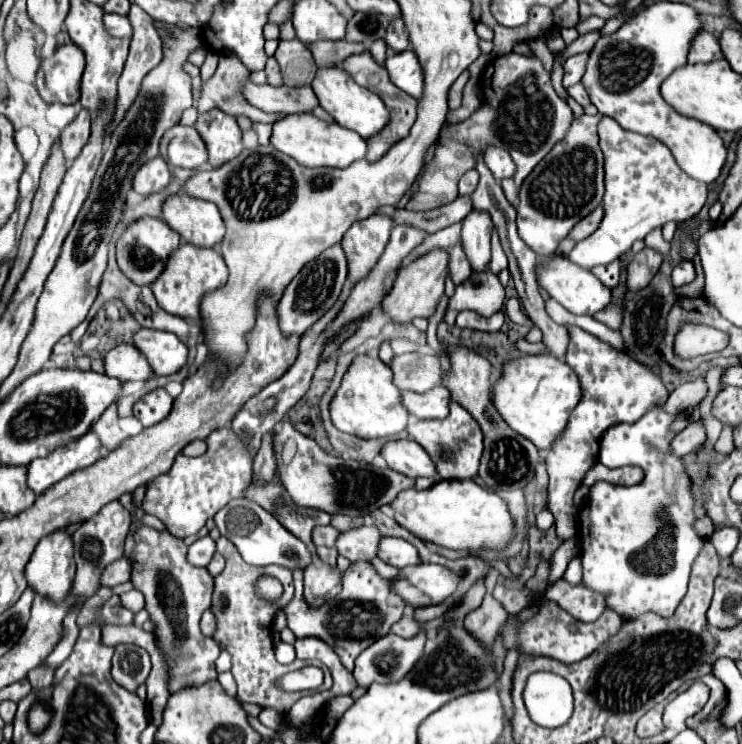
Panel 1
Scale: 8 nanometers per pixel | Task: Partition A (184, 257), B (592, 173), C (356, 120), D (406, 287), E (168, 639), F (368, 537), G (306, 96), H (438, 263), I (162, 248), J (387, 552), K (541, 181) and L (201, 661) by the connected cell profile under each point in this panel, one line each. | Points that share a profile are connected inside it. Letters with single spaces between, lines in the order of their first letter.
A
B K
C
D H
E L
F
G
I
J

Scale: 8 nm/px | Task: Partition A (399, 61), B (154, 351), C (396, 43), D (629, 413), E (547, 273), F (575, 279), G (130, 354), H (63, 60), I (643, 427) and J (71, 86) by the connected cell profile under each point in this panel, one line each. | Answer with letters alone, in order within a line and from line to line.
A
B
C
D
E F
G
H J
I

